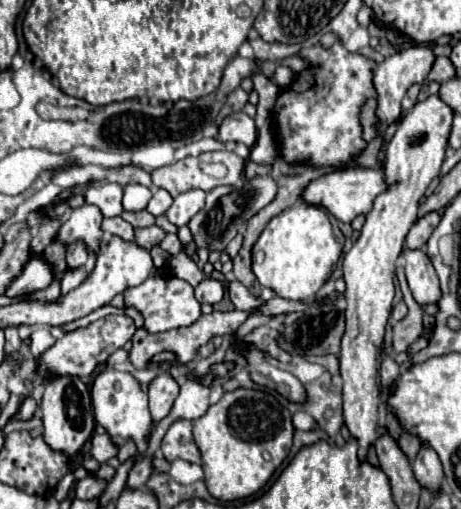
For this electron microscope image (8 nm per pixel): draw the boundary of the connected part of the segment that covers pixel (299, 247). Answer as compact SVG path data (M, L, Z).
M297 202L289 212L275 216L253 246L253 274L261 286L271 288L277 296L287 300L311 300L319 288L329 280L345 236L337 220L323 208Z

